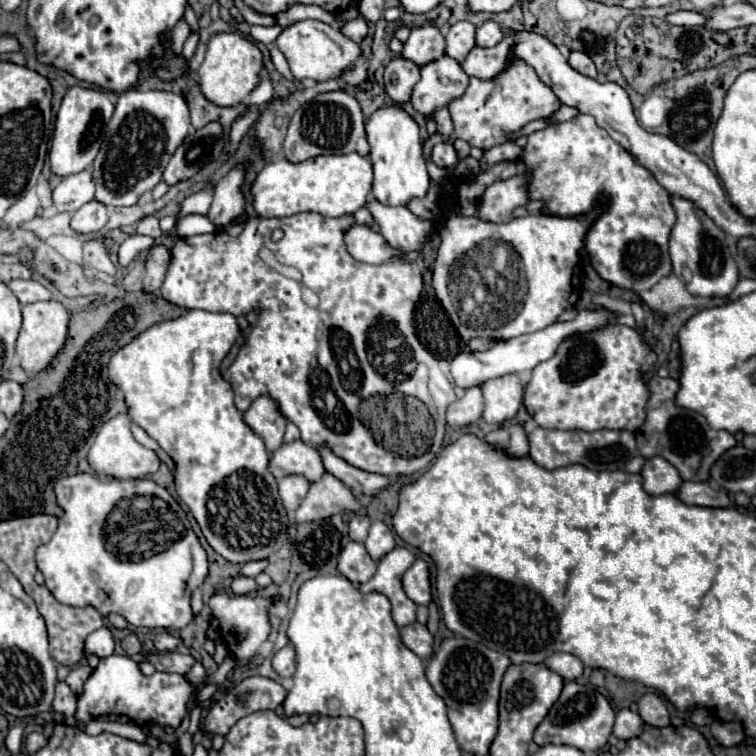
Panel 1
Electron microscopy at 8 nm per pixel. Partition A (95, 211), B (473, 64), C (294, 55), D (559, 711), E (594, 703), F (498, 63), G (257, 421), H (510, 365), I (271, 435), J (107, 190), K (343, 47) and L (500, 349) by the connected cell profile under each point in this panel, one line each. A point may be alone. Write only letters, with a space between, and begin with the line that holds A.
A
B F
C K
D E
G I
H L
J

